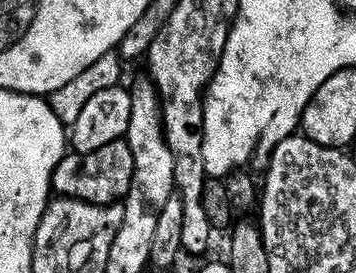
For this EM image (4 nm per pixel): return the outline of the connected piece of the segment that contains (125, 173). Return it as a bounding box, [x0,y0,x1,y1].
[53,139,135,205]

